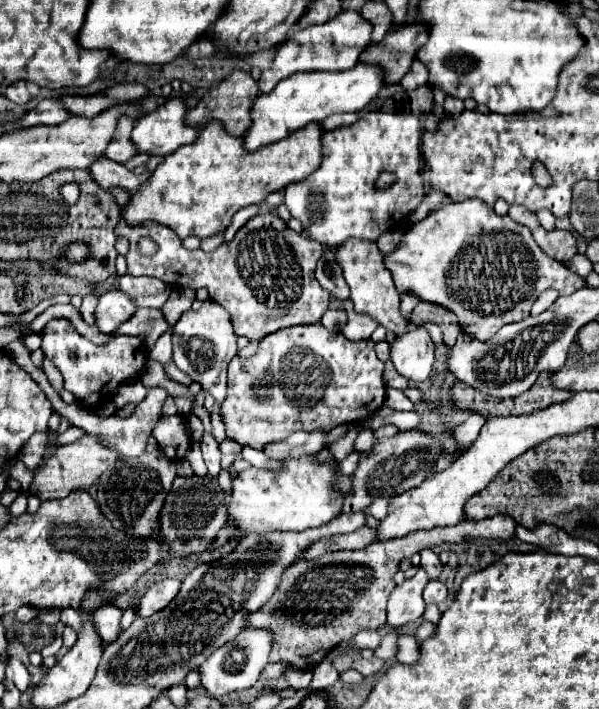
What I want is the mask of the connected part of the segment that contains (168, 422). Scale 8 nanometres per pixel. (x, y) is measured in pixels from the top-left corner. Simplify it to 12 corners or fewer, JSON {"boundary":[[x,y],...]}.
{"boundary":[[183,415],[157,423],[153,437],[171,461],[185,459],[191,437]]}

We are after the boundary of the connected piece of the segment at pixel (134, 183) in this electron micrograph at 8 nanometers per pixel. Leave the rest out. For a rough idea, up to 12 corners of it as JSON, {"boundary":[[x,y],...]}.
{"boundary":[[101,155],[91,167],[103,189],[137,191],[141,177]]}

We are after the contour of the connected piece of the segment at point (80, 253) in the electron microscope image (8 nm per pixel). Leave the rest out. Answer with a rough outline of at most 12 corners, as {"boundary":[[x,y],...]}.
{"boundary":[[71,243],[65,249],[69,261],[83,261],[89,249],[83,243]]}

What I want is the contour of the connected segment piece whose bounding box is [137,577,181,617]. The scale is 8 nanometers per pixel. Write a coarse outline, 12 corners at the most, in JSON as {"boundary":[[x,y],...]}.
{"boundary":[[181,579],[153,583],[141,597],[141,617],[161,611],[175,599]]}

